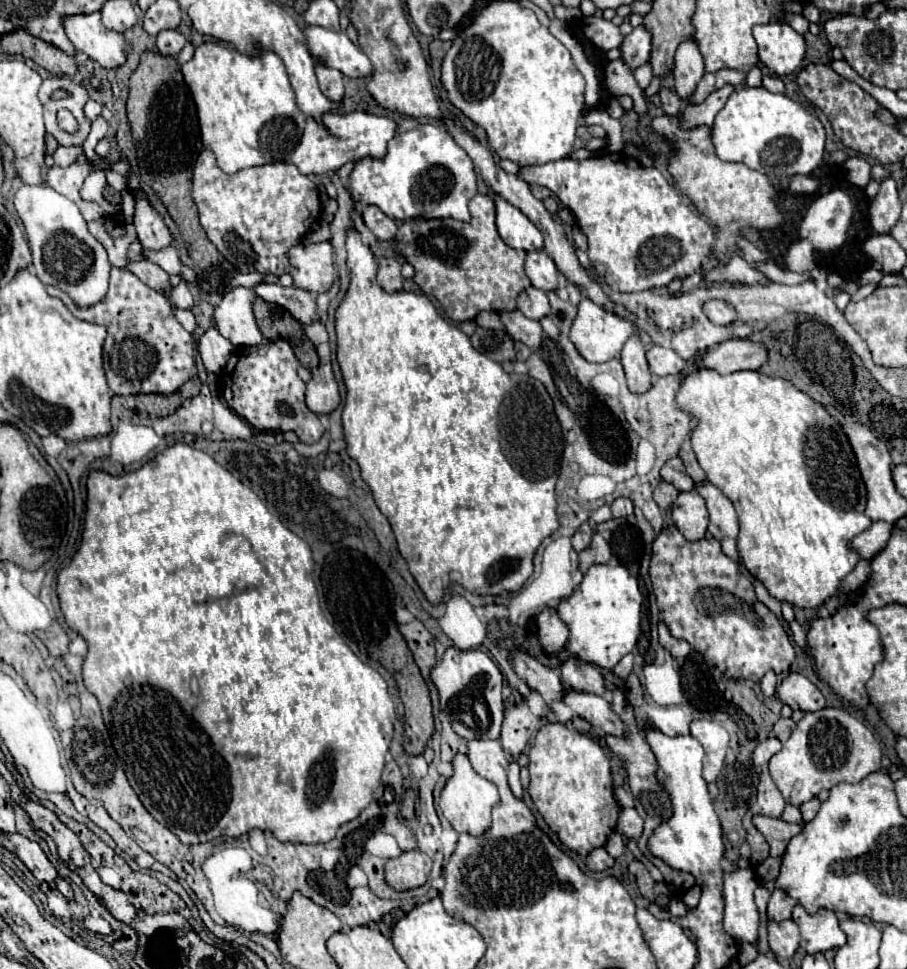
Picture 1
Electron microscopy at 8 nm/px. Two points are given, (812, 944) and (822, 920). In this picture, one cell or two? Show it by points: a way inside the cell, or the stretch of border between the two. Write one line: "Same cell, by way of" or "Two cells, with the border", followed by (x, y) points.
Same cell, by way of (821, 933)

